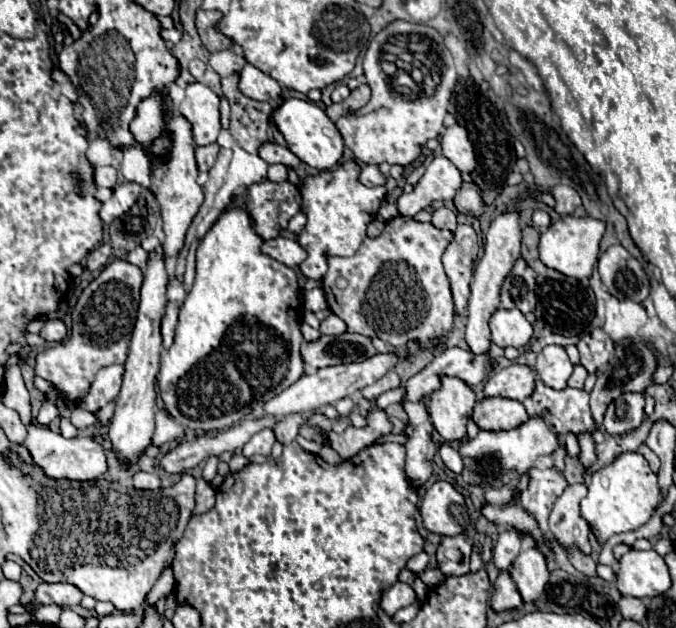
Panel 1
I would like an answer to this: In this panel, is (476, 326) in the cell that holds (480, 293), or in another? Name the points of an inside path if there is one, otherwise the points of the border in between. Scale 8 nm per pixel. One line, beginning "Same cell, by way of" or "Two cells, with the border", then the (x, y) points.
Same cell, by way of (475, 309)

